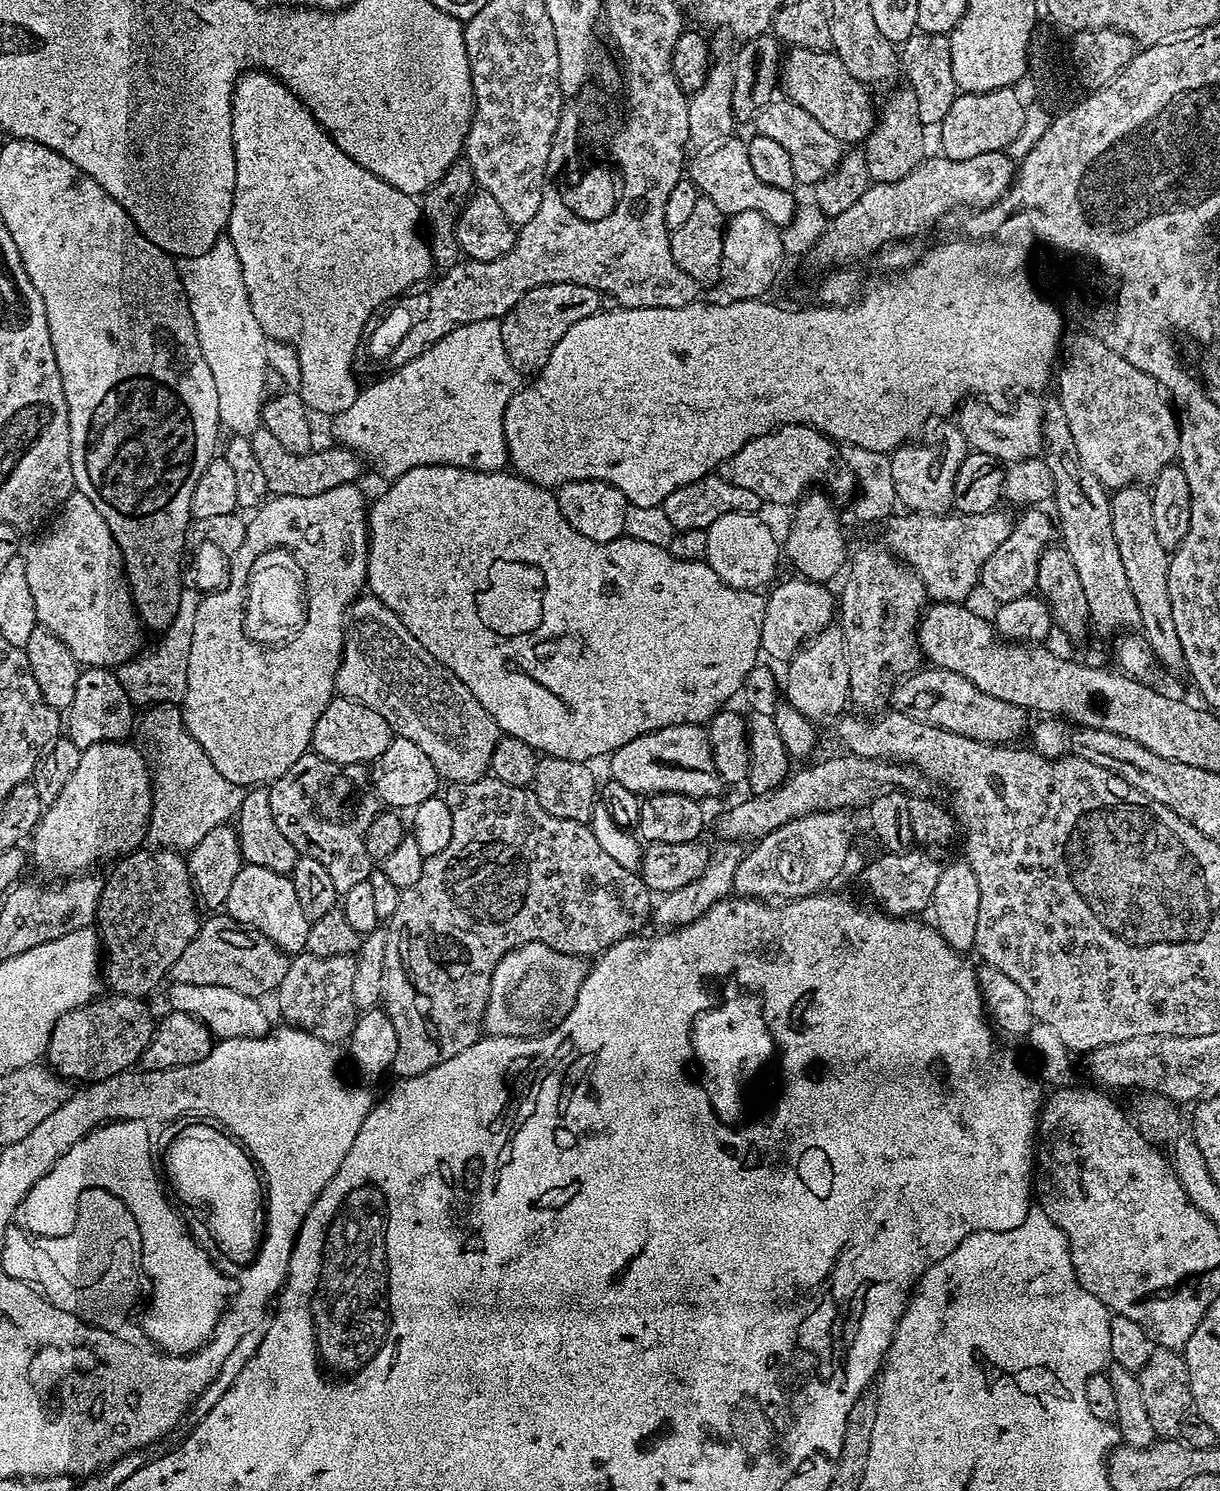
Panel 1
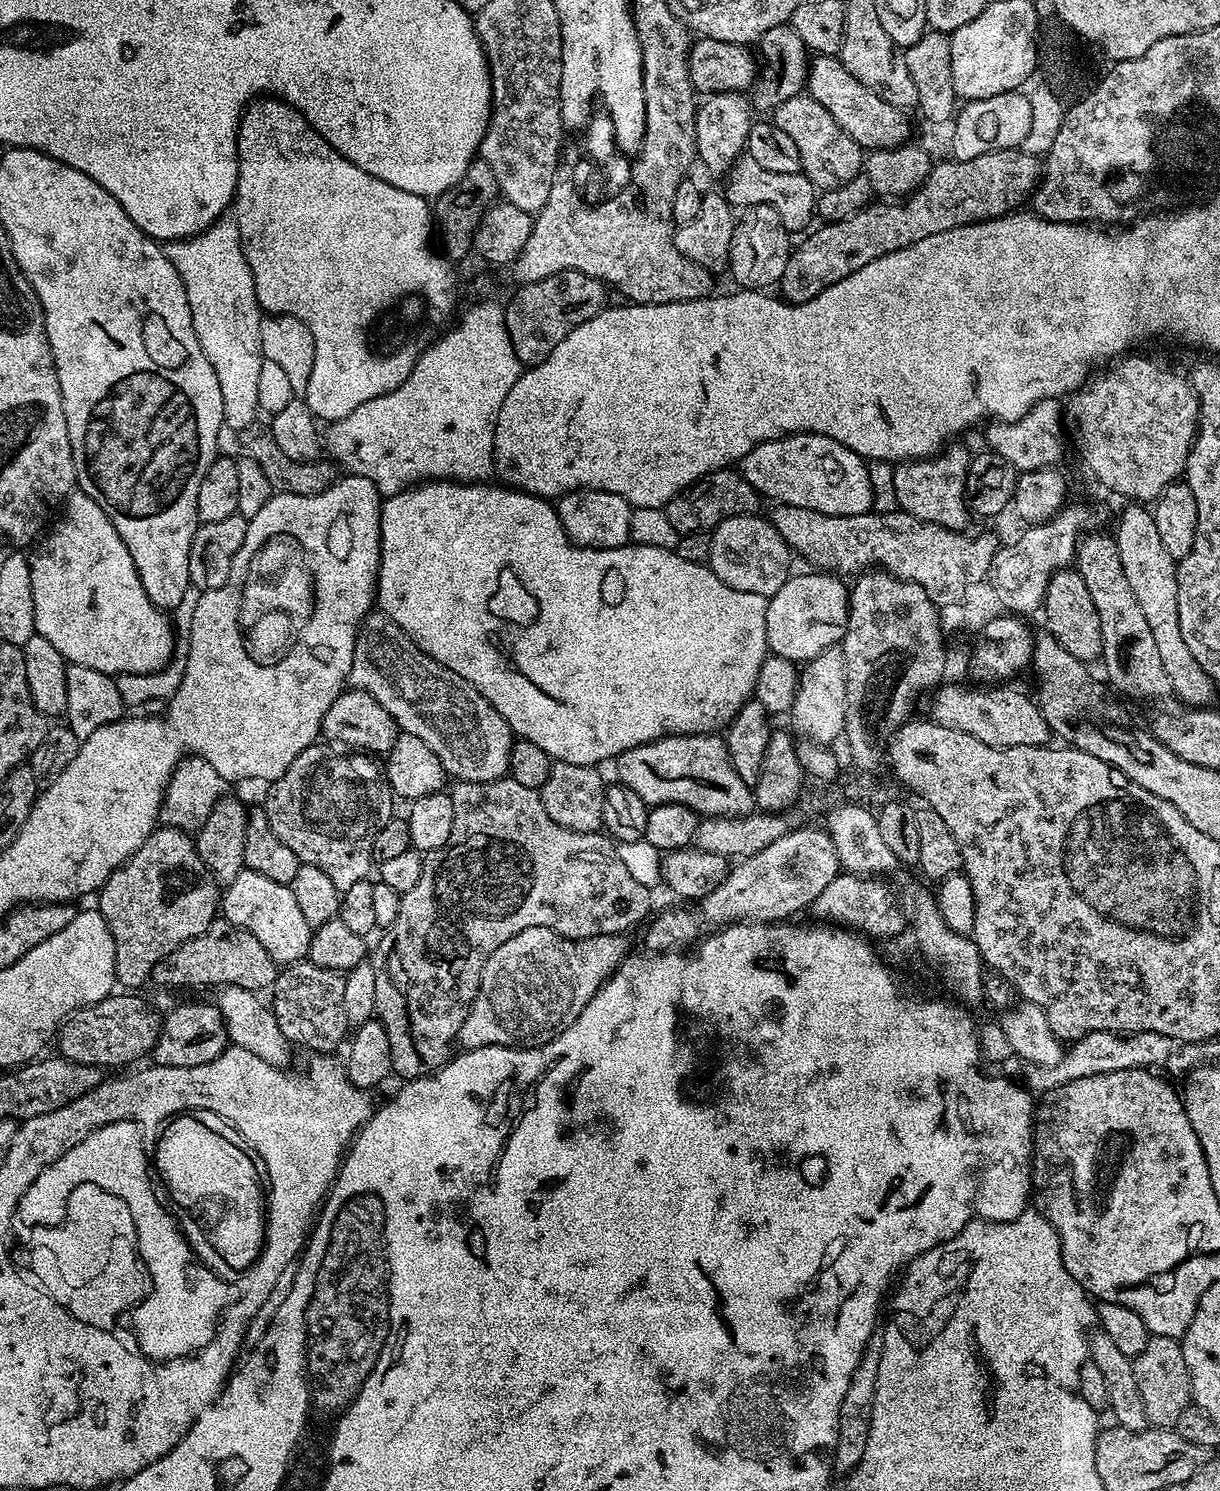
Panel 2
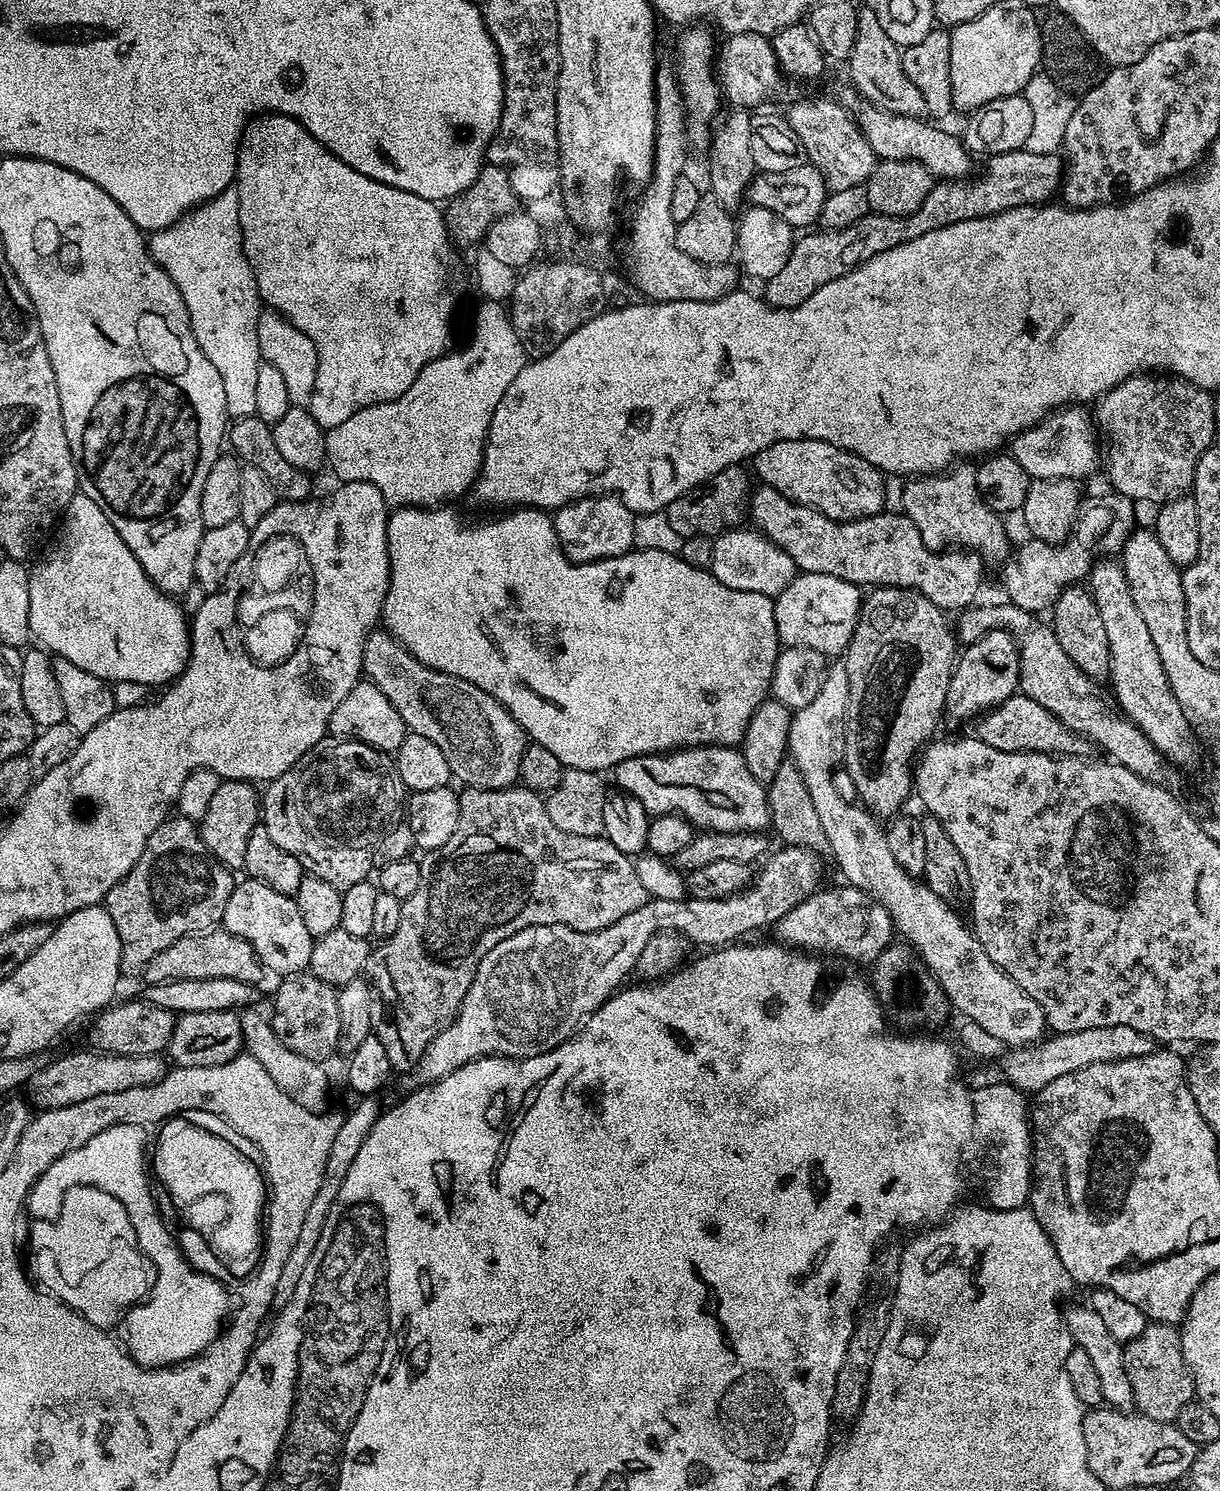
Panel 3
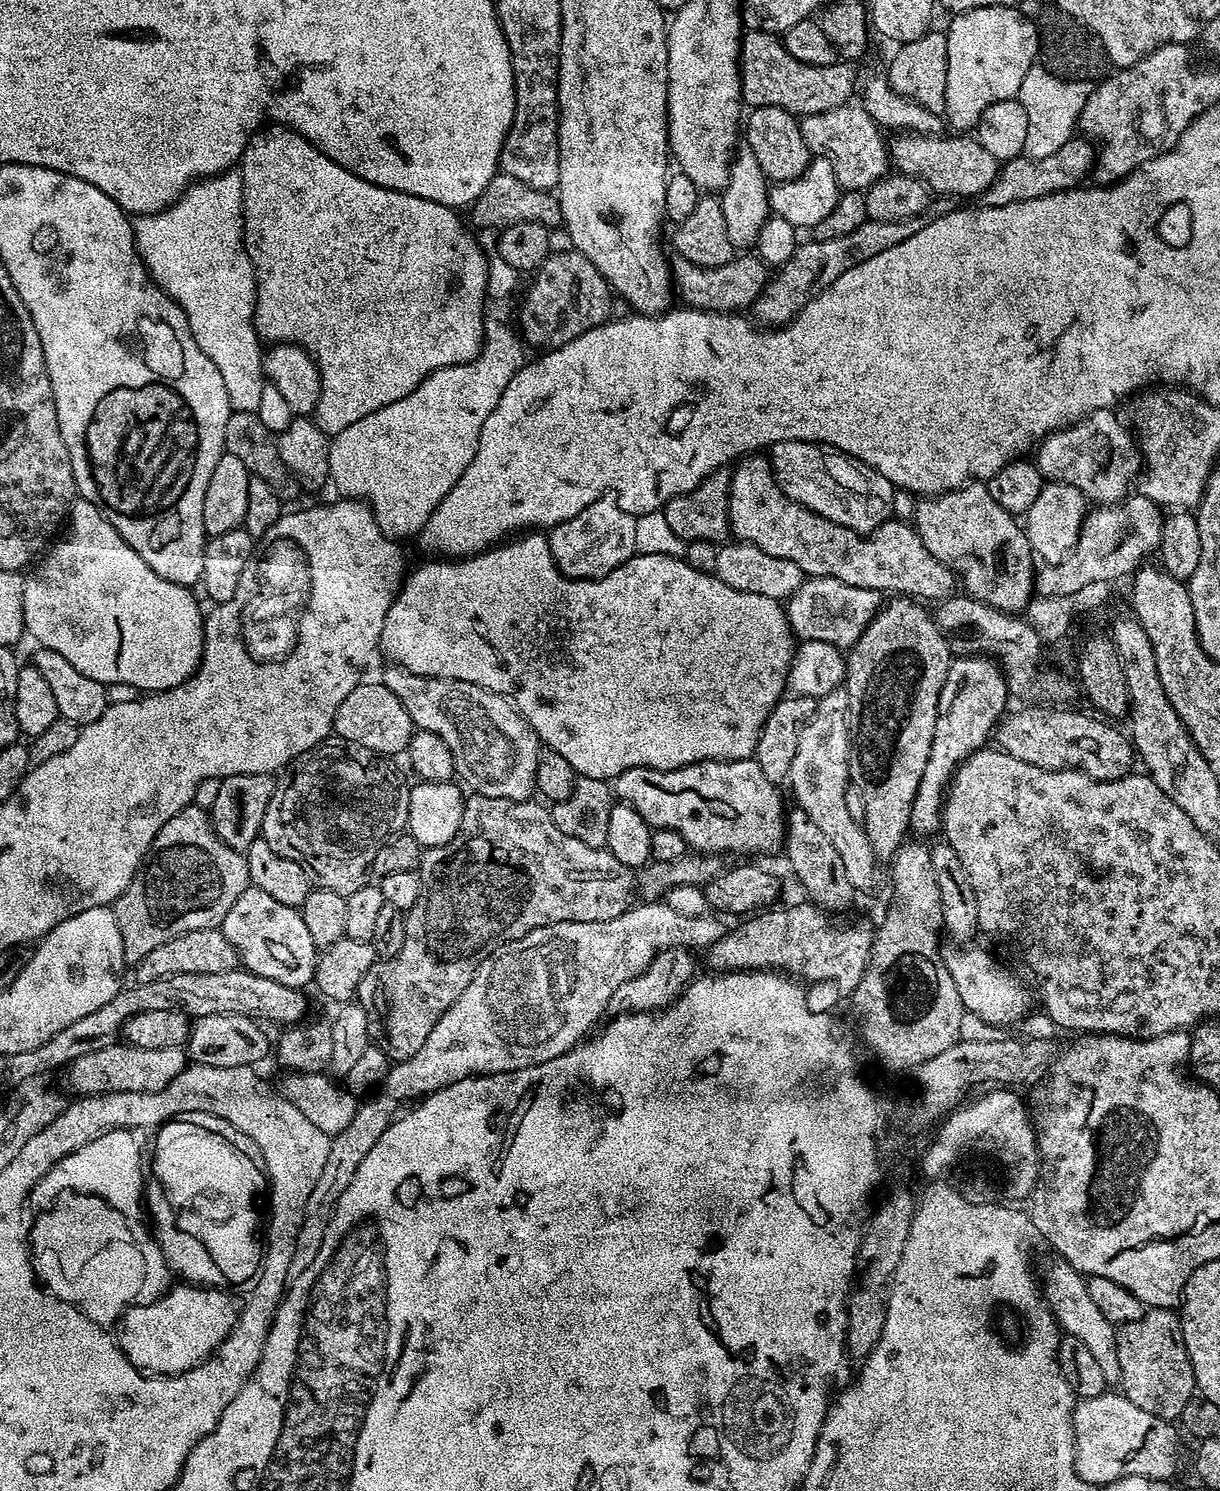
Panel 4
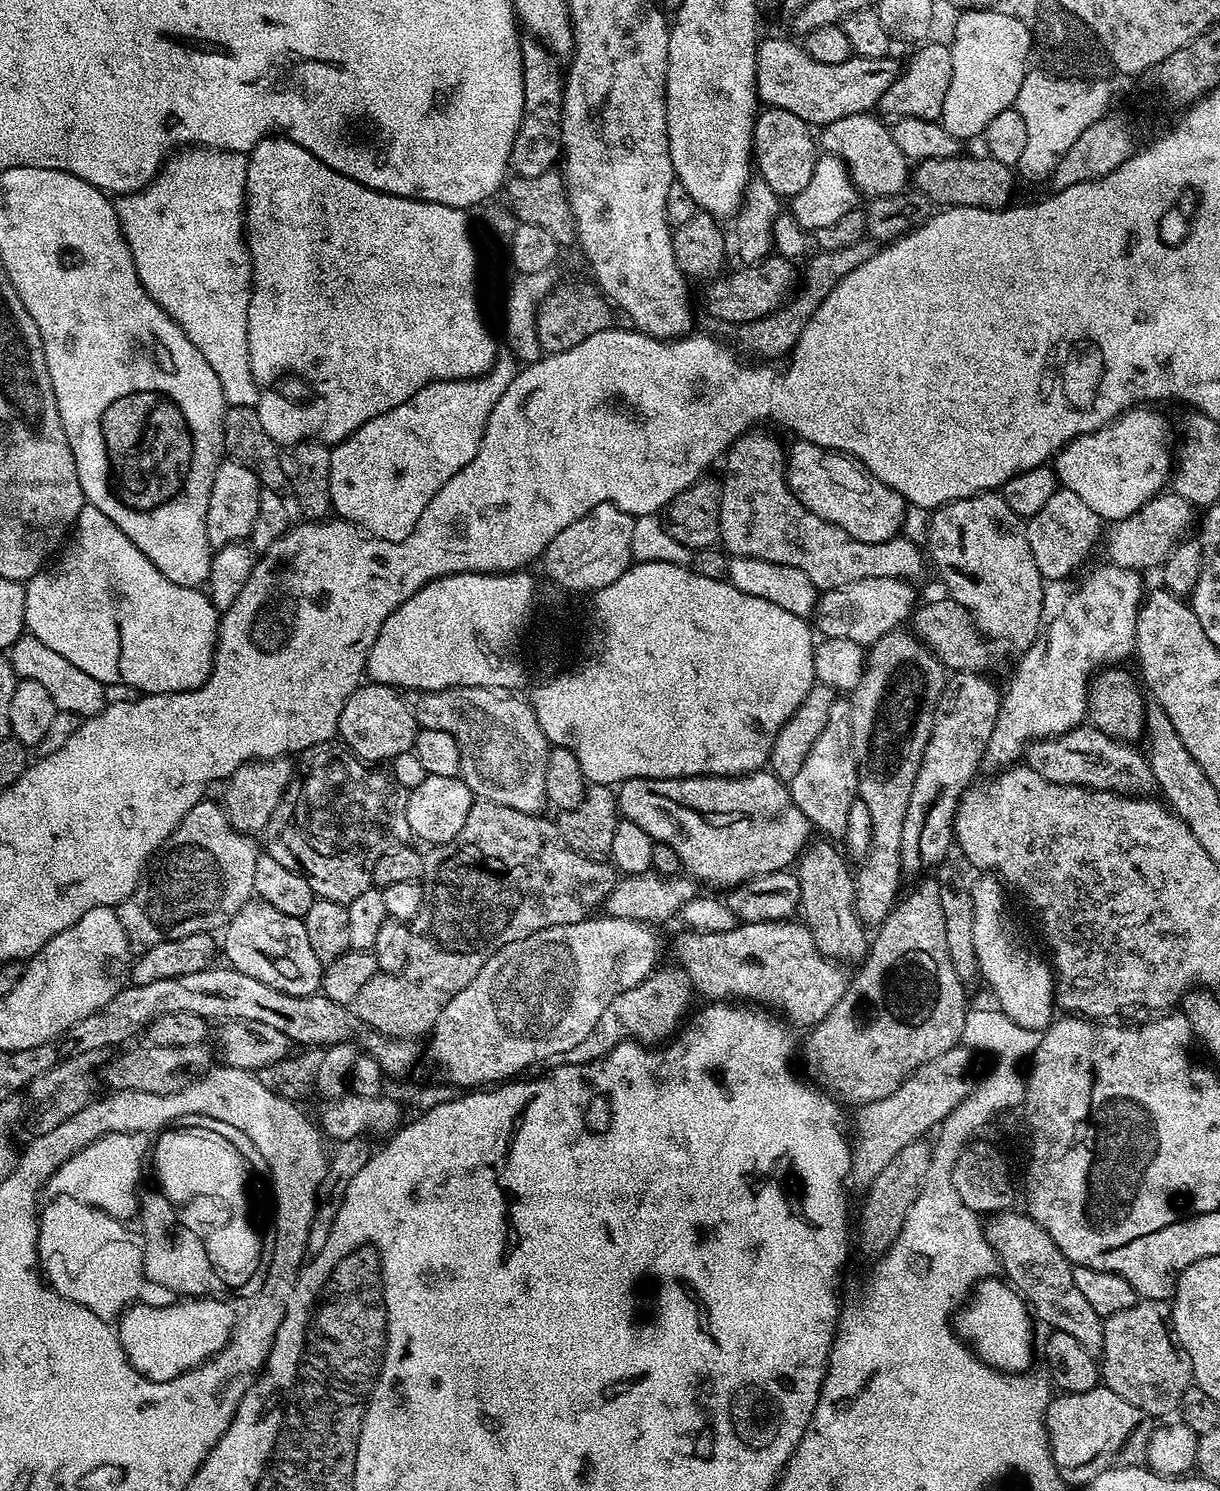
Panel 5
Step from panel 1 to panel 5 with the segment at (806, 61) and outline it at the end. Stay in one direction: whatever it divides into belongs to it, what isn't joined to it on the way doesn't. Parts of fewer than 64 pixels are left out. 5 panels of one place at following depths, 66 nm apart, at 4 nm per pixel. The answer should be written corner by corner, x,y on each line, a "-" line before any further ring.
987,154
930,158
921,160
914,168
914,184
933,205
944,208
998,208
1005,209
1013,203
1012,187
1017,177
1013,169

